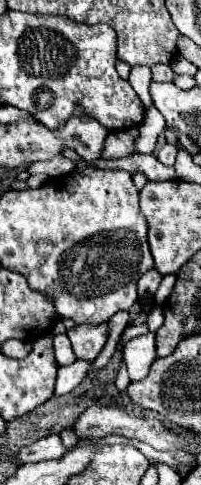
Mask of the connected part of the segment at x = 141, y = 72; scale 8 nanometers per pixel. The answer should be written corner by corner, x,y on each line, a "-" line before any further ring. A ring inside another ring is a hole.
134,66
132,72
130,72
130,78
128,82
132,84
132,88
136,90
136,94
140,94
140,100
144,104
144,108
148,110
152,106
152,98
148,94
148,86
150,86
150,68
146,66

